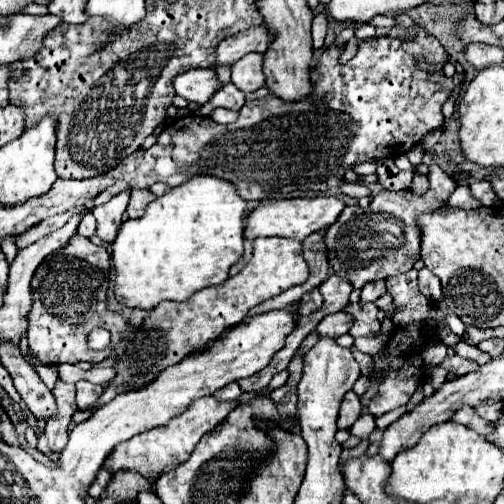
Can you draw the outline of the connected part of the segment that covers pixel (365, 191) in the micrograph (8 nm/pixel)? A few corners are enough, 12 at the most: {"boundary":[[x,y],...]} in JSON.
{"boundary":[[344,183],[340,189],[350,197],[370,197],[364,183]]}

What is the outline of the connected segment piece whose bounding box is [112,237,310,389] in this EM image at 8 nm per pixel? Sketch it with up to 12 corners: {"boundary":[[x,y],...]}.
{"boundary":[[254,239],[248,265],[162,301],[112,383],[140,387],[246,311],[308,279],[302,243]]}

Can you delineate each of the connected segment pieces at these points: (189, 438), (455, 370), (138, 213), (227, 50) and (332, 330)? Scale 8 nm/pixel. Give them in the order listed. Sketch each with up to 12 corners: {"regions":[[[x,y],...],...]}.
{"regions":[[[214,395],[168,425],[146,429],[104,467],[154,483],[220,425],[236,401]],[[446,355],[438,367],[452,375],[476,371],[478,363],[460,355]],[[132,189],[128,217],[142,217],[146,205],[154,199],[150,191]],[[264,25],[218,43],[214,69],[250,51],[264,53],[272,35]],[[350,313],[326,315],[318,323],[318,335],[336,339],[348,333],[354,319]]]}

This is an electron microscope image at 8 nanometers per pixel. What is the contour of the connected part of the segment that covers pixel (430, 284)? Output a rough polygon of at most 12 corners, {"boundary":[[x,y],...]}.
{"boundary":[[430,269],[418,271],[420,291],[430,299],[442,297],[440,281]]}

